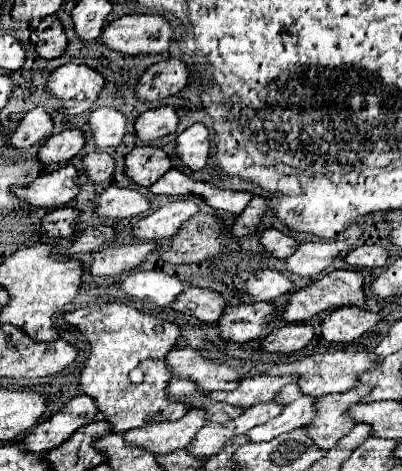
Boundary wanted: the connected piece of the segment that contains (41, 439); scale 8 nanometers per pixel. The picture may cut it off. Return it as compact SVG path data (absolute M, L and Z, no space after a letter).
M80 394L70 400L62 410L52 414L48 420L32 428L24 438L24 446L36 454L50 452L50 448L58 448L60 442L68 440L72 432L76 432L84 424L92 424L96 416L96 404L90 400L90 396Z

